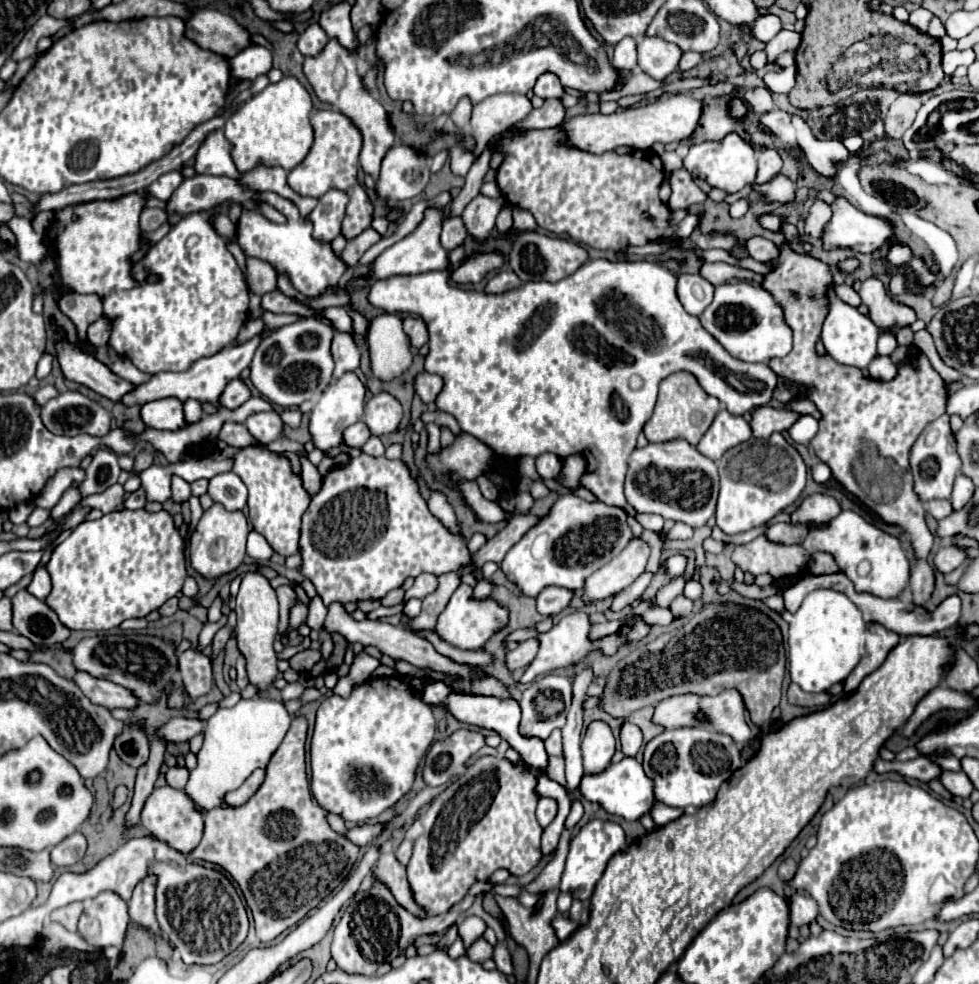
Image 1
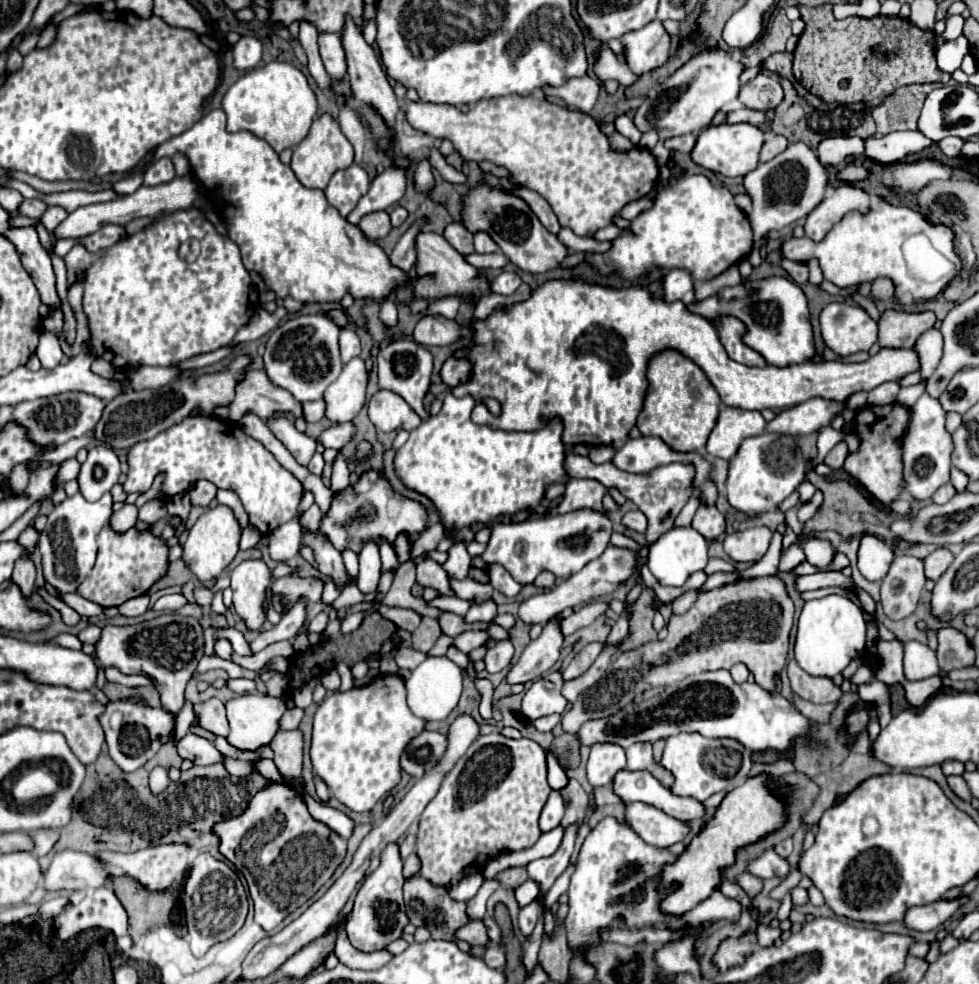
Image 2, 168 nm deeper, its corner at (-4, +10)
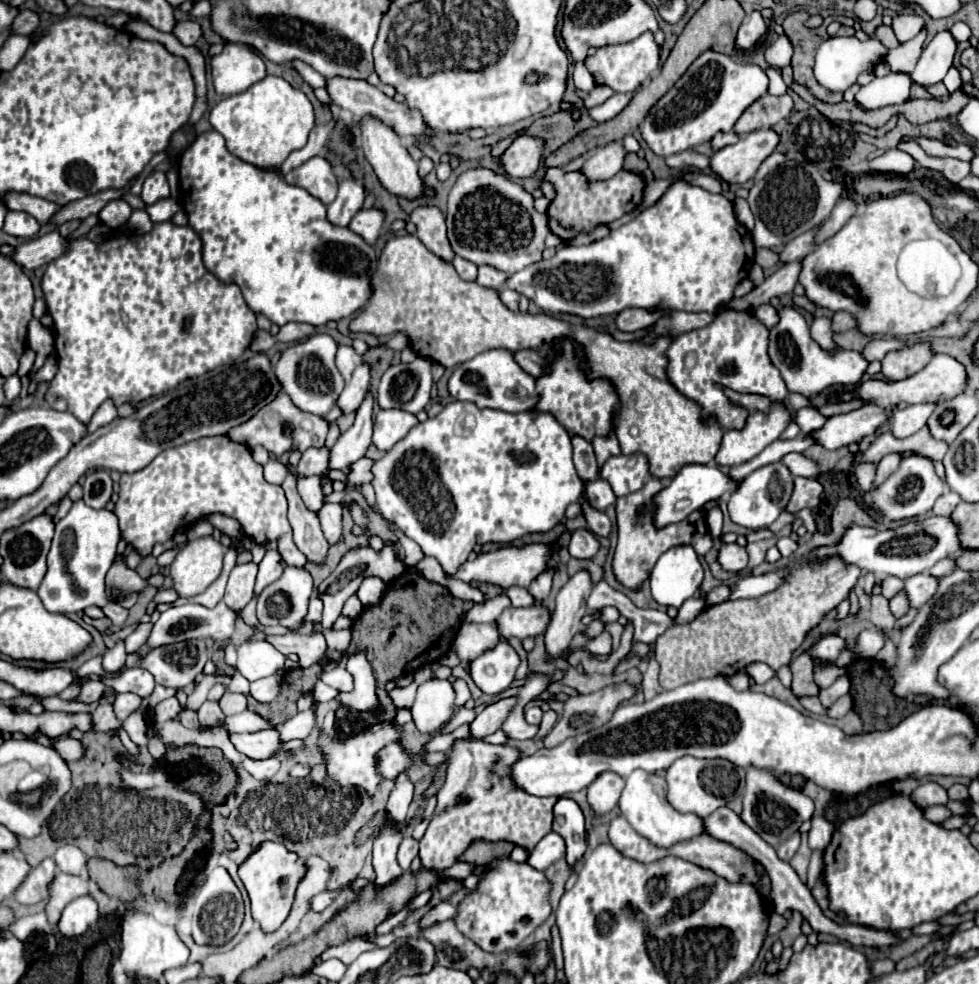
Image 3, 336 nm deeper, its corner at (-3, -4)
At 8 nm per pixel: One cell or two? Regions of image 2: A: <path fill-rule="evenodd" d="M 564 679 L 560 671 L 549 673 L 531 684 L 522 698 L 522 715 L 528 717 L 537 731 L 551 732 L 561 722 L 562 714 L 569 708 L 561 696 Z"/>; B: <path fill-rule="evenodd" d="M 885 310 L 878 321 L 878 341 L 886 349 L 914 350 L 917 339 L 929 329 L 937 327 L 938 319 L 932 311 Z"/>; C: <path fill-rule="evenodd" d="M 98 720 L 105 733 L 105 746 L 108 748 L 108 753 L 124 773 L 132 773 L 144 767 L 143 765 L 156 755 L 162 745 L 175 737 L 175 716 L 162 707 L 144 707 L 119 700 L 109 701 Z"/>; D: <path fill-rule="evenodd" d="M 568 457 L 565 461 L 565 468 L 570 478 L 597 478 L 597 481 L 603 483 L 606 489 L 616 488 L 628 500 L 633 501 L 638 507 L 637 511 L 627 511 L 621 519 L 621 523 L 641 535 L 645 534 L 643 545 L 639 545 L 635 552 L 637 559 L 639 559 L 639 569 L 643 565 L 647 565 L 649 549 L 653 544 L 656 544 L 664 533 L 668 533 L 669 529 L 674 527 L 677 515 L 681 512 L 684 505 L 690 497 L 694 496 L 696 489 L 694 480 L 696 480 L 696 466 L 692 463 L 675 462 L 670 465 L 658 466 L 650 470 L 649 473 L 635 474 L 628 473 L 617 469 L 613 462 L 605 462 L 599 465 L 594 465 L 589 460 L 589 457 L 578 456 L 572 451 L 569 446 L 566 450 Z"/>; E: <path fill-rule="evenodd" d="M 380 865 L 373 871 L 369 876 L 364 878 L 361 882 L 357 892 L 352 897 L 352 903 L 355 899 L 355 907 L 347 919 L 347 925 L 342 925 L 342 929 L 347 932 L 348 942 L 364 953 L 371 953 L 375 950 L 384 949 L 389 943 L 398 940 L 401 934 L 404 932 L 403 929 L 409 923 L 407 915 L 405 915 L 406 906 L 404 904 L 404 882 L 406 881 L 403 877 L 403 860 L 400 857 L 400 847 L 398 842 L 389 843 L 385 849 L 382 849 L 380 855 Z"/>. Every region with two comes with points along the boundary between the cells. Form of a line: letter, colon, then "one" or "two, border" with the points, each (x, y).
A: two, border (561, 714), (551, 713), (539, 716), (531, 721)
B: one
C: one
D: two, border (638, 510), (646, 519), (645, 533)
E: one

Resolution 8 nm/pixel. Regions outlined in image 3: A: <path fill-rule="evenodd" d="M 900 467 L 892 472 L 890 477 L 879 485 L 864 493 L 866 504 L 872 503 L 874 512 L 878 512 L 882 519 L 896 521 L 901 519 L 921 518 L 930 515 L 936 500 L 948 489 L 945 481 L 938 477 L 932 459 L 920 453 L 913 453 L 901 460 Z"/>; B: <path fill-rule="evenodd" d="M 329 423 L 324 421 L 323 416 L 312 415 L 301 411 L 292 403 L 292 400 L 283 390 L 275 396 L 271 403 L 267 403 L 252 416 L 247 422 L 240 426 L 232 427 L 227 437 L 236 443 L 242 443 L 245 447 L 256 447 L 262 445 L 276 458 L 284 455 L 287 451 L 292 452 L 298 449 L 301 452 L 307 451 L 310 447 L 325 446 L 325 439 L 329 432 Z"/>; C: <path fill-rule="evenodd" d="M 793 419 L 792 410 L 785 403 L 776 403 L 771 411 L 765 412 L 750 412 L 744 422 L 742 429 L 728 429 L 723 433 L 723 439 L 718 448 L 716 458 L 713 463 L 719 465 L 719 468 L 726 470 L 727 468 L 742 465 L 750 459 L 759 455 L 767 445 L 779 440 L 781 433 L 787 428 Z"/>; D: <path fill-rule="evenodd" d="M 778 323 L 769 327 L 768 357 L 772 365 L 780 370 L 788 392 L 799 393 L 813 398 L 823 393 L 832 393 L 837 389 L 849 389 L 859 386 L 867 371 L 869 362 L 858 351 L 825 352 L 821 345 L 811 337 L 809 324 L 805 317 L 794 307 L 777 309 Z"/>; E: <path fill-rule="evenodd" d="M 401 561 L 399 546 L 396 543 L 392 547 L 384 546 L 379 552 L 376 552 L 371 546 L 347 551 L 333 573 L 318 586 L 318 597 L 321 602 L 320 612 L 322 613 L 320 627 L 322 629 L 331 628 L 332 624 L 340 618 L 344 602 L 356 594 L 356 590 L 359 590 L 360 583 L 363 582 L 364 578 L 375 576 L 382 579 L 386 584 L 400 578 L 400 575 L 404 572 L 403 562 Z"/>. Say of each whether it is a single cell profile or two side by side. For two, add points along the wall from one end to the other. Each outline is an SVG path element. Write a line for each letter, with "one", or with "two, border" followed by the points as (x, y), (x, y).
A: one
B: one
C: one
D: one
E: one

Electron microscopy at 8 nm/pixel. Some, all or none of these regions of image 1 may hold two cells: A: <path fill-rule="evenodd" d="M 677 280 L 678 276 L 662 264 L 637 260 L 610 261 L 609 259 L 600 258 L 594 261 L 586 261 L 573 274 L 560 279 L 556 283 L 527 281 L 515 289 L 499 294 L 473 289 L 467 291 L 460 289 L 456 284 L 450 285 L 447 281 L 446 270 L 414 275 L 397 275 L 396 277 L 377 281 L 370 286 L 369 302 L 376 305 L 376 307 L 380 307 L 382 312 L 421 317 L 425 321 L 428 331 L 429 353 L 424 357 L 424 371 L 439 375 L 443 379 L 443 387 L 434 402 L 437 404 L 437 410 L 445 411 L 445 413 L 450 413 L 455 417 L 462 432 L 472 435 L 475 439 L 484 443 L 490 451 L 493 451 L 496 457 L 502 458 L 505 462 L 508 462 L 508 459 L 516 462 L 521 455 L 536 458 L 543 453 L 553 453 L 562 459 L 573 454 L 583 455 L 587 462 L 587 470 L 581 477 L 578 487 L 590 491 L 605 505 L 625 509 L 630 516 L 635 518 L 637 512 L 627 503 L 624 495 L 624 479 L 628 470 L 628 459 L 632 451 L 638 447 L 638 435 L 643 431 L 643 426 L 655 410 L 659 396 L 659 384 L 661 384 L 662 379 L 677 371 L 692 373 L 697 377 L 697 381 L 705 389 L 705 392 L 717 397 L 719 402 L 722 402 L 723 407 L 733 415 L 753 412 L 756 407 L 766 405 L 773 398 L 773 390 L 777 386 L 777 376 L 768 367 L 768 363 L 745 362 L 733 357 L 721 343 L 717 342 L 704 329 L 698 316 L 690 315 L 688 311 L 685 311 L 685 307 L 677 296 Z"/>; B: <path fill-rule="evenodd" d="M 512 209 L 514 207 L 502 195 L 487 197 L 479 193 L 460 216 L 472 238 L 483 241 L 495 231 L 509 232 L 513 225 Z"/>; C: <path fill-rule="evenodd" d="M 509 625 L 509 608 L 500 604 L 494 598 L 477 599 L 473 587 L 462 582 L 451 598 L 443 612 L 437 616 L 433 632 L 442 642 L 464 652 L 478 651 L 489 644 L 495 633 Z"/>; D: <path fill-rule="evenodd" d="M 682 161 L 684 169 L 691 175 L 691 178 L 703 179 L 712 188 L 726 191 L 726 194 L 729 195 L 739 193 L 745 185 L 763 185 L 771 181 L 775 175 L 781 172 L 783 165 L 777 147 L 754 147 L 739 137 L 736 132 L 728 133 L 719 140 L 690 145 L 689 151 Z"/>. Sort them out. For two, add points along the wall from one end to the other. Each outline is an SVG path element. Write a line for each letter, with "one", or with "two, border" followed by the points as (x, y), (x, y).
A: one
B: two, border (506, 202), (495, 218), (495, 230)
C: one
D: two, border (755, 147), (757, 169), (754, 183)

